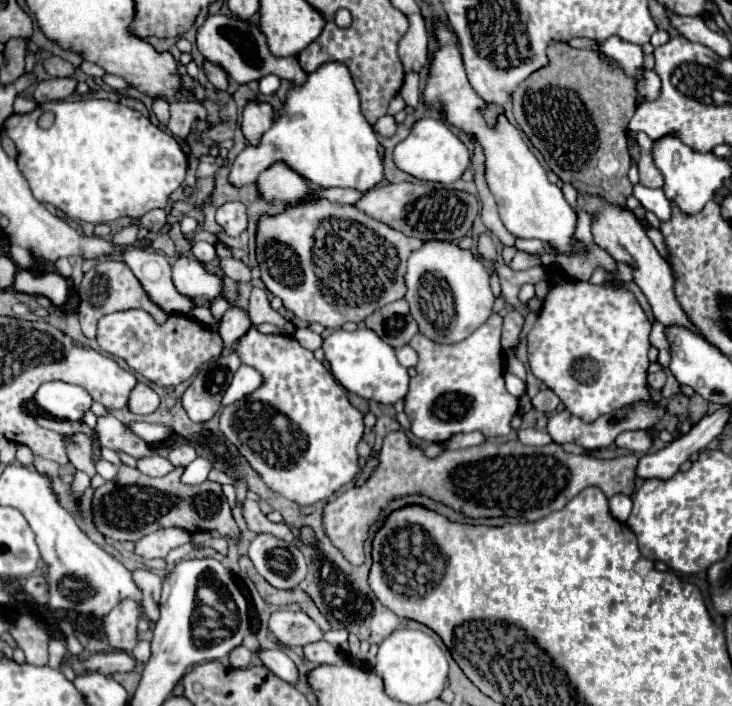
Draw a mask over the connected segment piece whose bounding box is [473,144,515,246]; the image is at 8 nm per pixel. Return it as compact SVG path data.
M477 144L473 146L473 168L475 168L475 184L477 184L477 190L479 190L479 196L481 196L481 204L483 204L483 210L481 210L483 224L505 246L513 246L515 236L509 236L509 232L505 232L505 226L501 224L501 218L497 214L497 206L495 206L495 200L493 200L493 194L489 192L489 188L487 188L487 184L483 180L483 152L481 152L481 148Z

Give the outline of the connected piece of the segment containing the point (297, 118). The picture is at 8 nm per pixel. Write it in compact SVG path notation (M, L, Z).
M341 62L323 64L317 72L307 74L307 82L303 86L295 86L287 94L283 114L279 114L275 118L275 124L271 126L271 130L263 134L259 146L247 146L233 162L229 182L237 188L247 186L247 184L255 182L259 172L265 170L267 166L271 166L275 160L285 160L285 164L289 164L295 172L299 172L309 182L313 182L315 186L321 186L321 188L331 188L331 186L355 188L361 194L365 194L385 178L383 176L383 162L379 156L377 134L371 128L371 124L365 120L365 116L361 114L359 94L353 86L349 70Z

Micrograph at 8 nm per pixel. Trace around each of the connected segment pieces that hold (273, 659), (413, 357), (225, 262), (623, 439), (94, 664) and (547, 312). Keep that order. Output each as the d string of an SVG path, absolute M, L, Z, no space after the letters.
M259 648L257 650L263 666L267 666L275 676L279 676L281 680L285 682L295 682L297 680L297 668L293 664L293 660L281 652L281 650L265 650L265 648Z
M403 346L403 348L397 348L397 360L401 366L405 368L411 368L417 364L417 352L411 348L411 346Z
M217 244L215 248L217 248L217 258L221 262L221 270L225 272L225 276L229 276L237 282L249 282L251 280L249 266L243 264L239 258L235 258L227 244Z
M637 430L637 432L621 432L615 440L615 446L631 450L631 452L649 452L653 446L651 430Z
M99 652L87 660L69 660L71 668L81 674L83 670L97 670L101 674L115 674L115 672L133 672L135 660L127 652Z
M617 262L613 280L605 284L591 284L575 278L567 278L559 268L549 268L549 292L543 300L541 312L527 336L527 354L531 374L549 386L565 404L565 408L585 422L593 422L599 416L621 410L635 402L651 402L647 386L649 376L649 334L651 322L637 302L635 294L627 288L633 282L633 268Z

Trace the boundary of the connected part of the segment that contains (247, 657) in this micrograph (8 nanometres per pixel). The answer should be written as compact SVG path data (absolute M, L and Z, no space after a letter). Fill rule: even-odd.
M237 646L229 654L229 664L231 664L231 668L247 668L249 662L251 662L251 656L253 656L253 652L249 648Z

